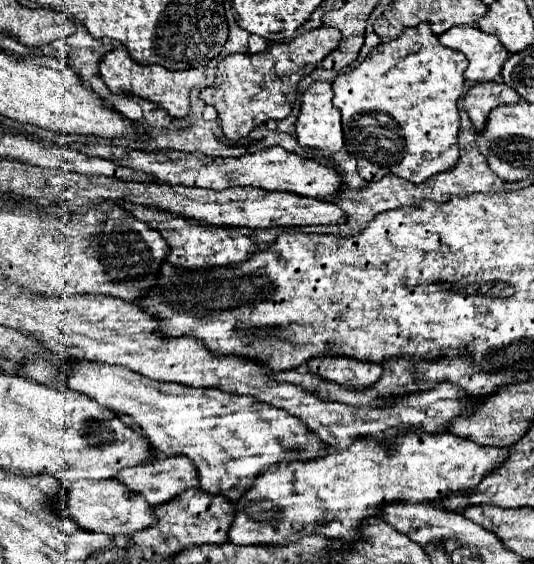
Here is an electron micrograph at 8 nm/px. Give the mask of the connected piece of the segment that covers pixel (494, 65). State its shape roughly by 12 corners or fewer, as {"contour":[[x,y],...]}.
{"contour":[[451,26],[439,42],[467,56],[463,76],[495,80],[509,58],[497,36]]}

